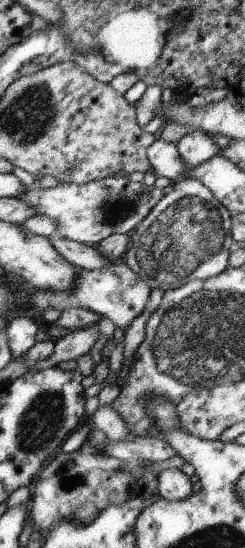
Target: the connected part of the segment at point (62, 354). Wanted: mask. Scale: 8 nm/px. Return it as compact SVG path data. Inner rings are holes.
M93 324L89 328L80 330L72 330L62 338L54 342L53 354L46 360L40 360L34 365L30 365L29 370L42 370L55 366L60 361L75 361L81 355L89 353L89 349L93 347L93 343L99 337L99 329L97 324Z

